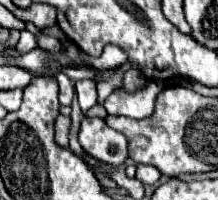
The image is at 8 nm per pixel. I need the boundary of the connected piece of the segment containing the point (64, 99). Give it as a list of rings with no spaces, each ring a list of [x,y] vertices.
[[[62,72],[56,74],[56,80],[58,80],[58,86],[60,86],[60,104],[62,106],[70,106],[72,96],[74,96],[74,84],[72,84],[72,80],[66,74],[62,74]]]

